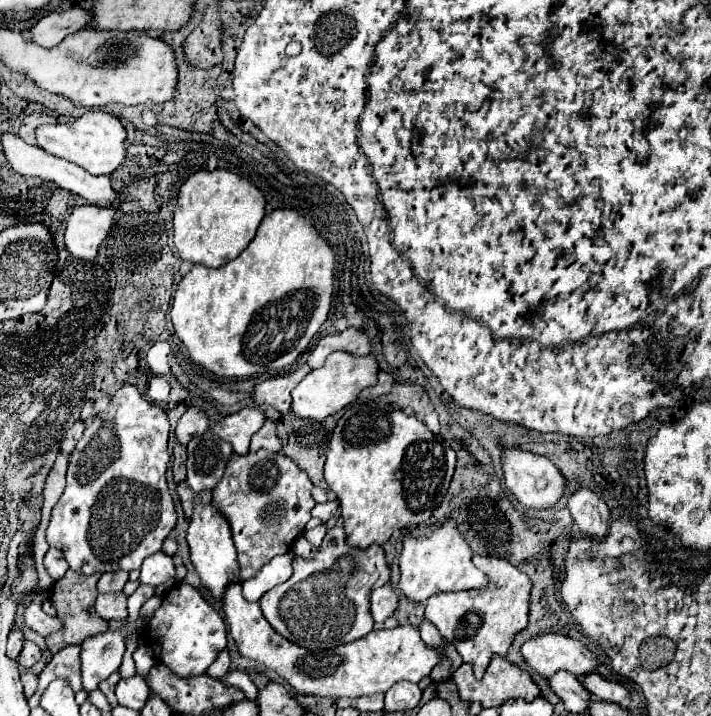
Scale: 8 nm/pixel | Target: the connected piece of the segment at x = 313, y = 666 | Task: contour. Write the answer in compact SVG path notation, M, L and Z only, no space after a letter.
M231 581L231 585L227 585L227 593L223 595L223 611L239 653L271 671L277 671L297 689L297 693L303 695L357 699L373 693L387 693L387 689L391 689L397 681L419 683L431 673L435 665L441 663L441 653L425 645L419 629L413 625L373 629L367 637L329 651L309 651L305 647L299 647L281 637L267 623L259 609L259 603L247 603L241 593L241 581Z

